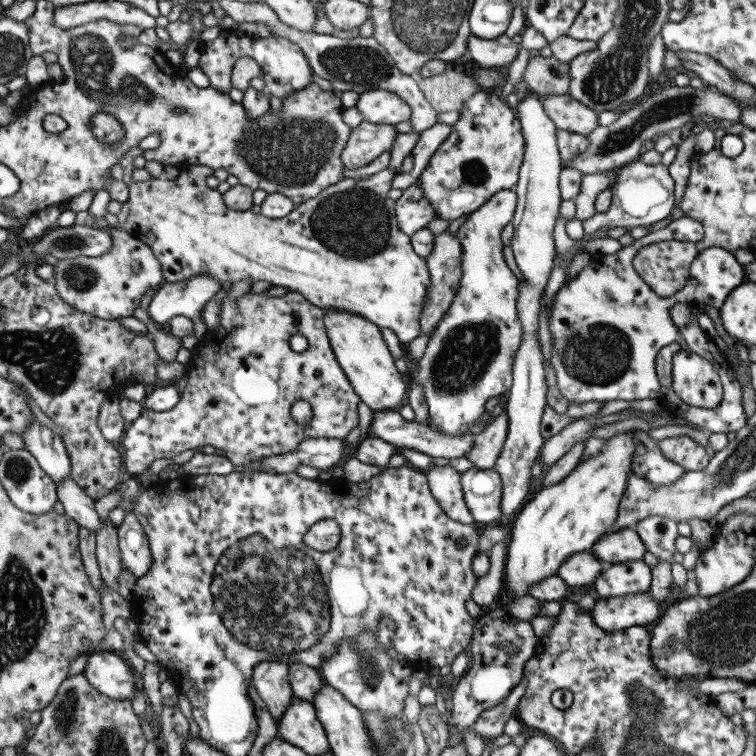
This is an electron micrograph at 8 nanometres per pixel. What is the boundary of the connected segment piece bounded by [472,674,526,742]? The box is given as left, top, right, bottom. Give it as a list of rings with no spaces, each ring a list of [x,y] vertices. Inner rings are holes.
[[[521,674],[521,680],[511,689],[511,692],[497,706],[479,713],[477,720],[472,724],[473,730],[483,740],[495,738],[502,734],[506,720],[515,716],[517,702],[525,692],[525,674]]]

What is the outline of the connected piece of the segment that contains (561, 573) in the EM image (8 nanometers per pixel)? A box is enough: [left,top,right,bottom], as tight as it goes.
[556,551,605,588]

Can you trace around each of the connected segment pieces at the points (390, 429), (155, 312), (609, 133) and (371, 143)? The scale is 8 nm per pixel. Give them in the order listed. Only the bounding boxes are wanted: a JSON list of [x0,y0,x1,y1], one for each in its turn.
[[367,410,473,459],[147,274,220,339],[563,85,741,174],[340,121,397,169]]

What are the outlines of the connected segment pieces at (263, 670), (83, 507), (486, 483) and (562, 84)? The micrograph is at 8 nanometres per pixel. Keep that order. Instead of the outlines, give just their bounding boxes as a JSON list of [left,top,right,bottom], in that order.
[[250,659,293,724],[55,478,103,534],[459,467,502,528],[522,56,569,97]]

